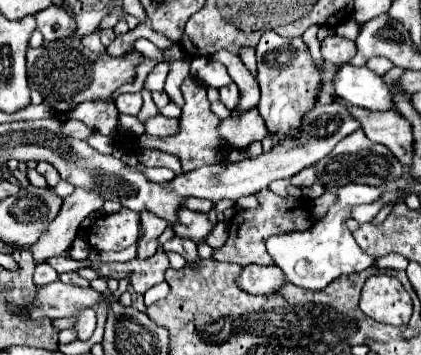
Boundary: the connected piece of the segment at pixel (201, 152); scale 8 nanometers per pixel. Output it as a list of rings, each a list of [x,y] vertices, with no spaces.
[[[188,76],[182,86],[180,86],[182,94],[184,94],[184,108],[182,108],[182,116],[180,116],[180,132],[178,136],[168,136],[168,138],[154,138],[154,136],[142,136],[142,138],[134,138],[134,140],[124,140],[124,148],[132,152],[136,152],[138,148],[156,148],[162,152],[170,152],[176,154],[182,160],[182,170],[184,172],[192,172],[204,164],[218,164],[222,162],[224,156],[224,148],[226,148],[226,140],[220,136],[218,132],[218,124],[220,120],[210,112],[210,102],[206,98],[206,86],[196,82],[194,76]]]

